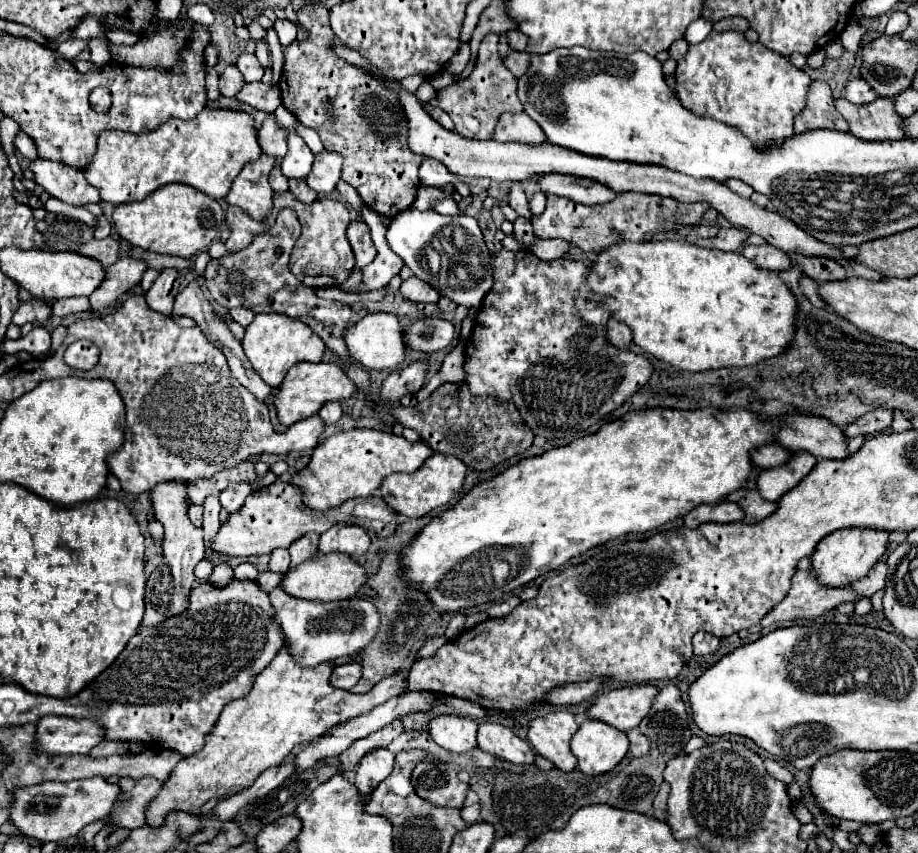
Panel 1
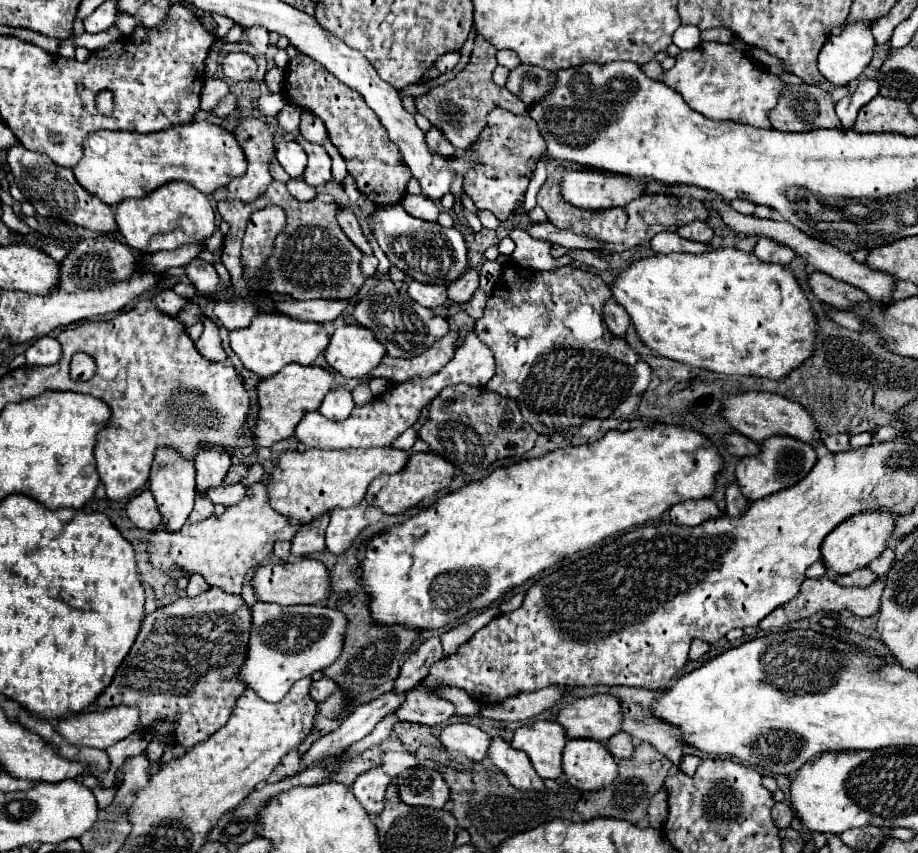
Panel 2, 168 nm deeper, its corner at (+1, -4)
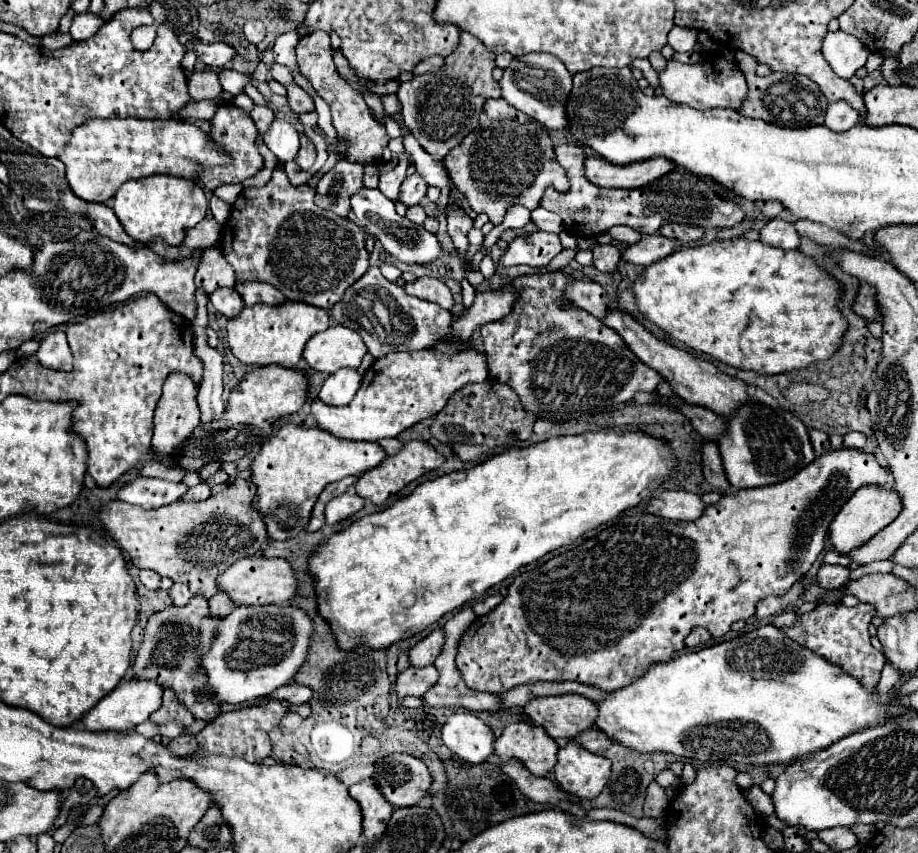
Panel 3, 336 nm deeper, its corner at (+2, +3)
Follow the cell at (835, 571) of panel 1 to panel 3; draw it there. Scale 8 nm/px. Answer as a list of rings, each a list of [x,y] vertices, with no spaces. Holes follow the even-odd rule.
[[[866,486],[854,492],[854,496],[842,506],[834,522],[830,524],[830,542],[838,554],[848,554],[850,550],[858,548],[860,544],[866,544],[870,538],[874,538],[882,528],[886,528],[902,510],[900,496],[892,490],[886,488],[876,488],[876,486]]]

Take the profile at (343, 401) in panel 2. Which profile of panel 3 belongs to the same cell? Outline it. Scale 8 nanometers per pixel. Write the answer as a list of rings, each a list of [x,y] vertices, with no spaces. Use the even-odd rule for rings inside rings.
[[[338,370],[326,378],[318,398],[328,406],[346,406],[358,392],[360,382],[362,378],[356,370]]]

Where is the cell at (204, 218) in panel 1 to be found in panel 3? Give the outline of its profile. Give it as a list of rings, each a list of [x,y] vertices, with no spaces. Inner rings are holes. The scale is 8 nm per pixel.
[[[158,174],[142,180],[128,180],[120,186],[112,204],[126,234],[138,244],[152,242],[154,238],[166,240],[170,246],[180,246],[184,240],[184,228],[196,226],[206,218],[208,200],[200,184],[194,180]]]

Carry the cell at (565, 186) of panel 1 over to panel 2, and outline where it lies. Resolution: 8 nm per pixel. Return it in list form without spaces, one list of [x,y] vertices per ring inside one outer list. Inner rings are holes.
[[[569,171],[561,183],[563,197],[587,211],[627,205],[643,195],[645,183],[639,179],[605,175],[599,171]]]

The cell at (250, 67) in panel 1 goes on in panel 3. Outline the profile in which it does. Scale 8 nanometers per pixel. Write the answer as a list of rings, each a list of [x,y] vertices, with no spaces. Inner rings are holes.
[[[198,42],[196,50],[198,50],[198,58],[210,68],[222,68],[224,64],[236,58],[236,48],[228,42],[214,42],[214,44]]]

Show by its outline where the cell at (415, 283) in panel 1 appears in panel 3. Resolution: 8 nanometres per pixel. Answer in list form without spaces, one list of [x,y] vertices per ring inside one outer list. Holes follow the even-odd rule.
[[[432,276],[416,278],[414,282],[406,282],[404,284],[404,290],[410,296],[416,296],[416,298],[422,298],[422,300],[428,300],[428,302],[434,302],[434,304],[446,308],[446,310],[450,310],[452,304],[454,304],[450,288],[440,278],[432,278]]]

